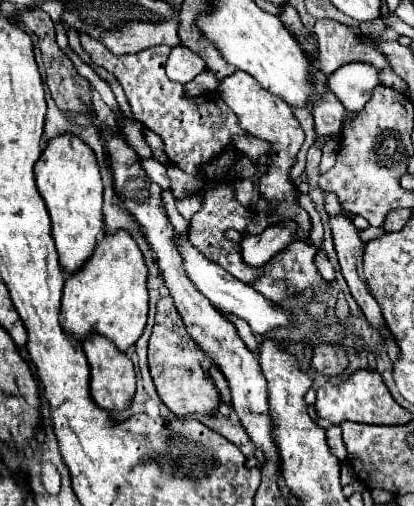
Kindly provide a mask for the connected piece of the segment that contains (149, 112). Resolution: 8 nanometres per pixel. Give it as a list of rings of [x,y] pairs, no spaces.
[[[81,36],[81,44],[95,64],[107,68],[119,78],[133,118],[143,122],[149,130],[163,138],[167,156],[183,172],[201,176],[201,168],[205,168],[211,158],[225,152],[237,134],[247,134],[239,126],[237,116],[231,112],[231,108],[227,108],[227,104],[223,104],[223,98],[219,98],[217,94],[197,96],[195,100],[183,96],[183,86],[169,80],[165,74],[165,62],[169,56],[167,46],[155,46],[137,54],[115,56],[107,52],[107,48],[103,48],[97,40],[91,40],[87,36]]]

